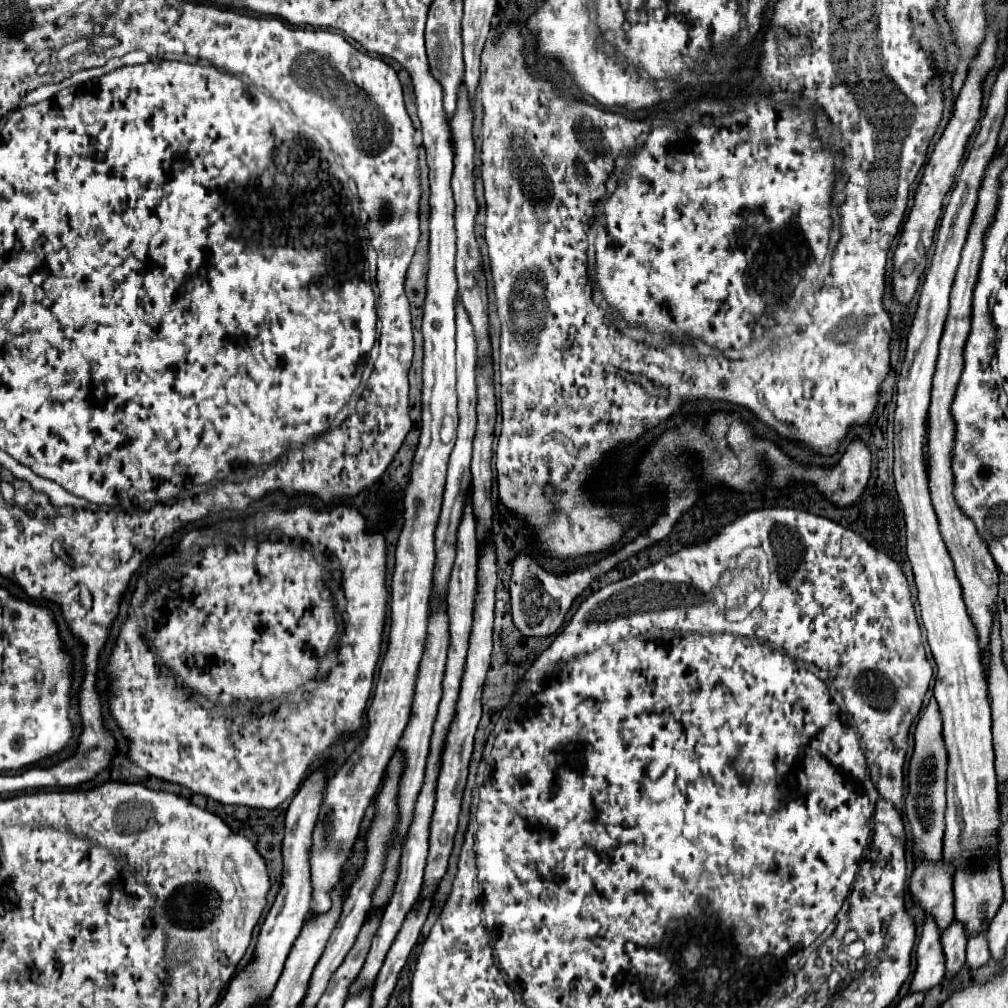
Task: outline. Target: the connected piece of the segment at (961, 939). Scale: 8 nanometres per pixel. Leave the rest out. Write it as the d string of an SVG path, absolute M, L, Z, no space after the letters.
M953 922L945 932L943 932L943 954L947 956L947 972L945 976L955 976L963 962L965 962L965 944L967 944L967 934L961 924Z

